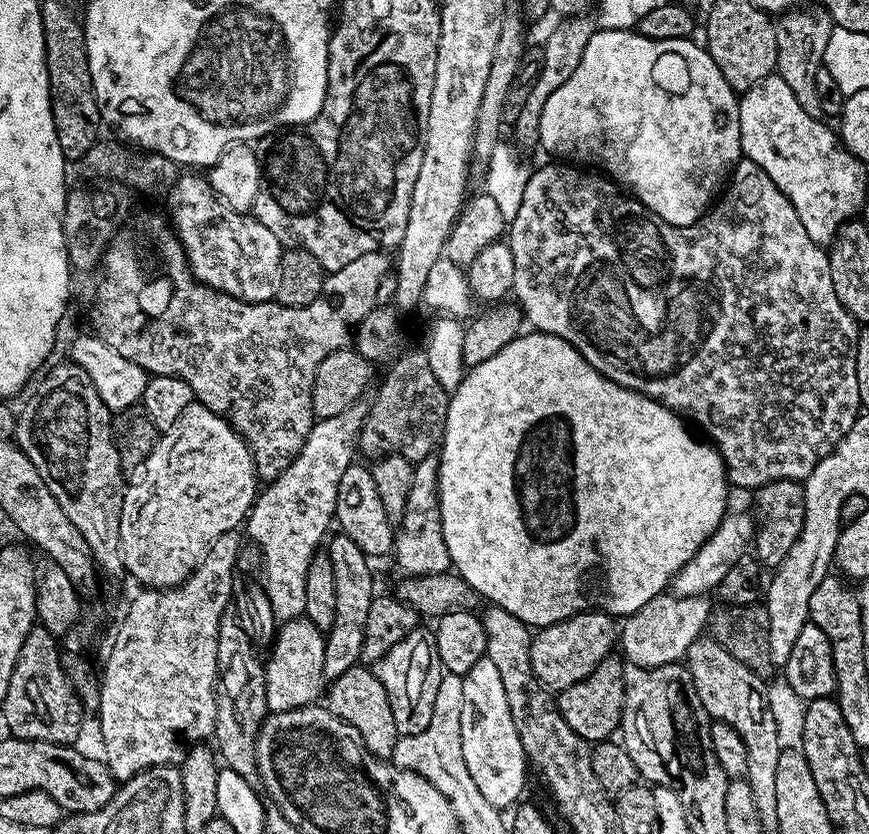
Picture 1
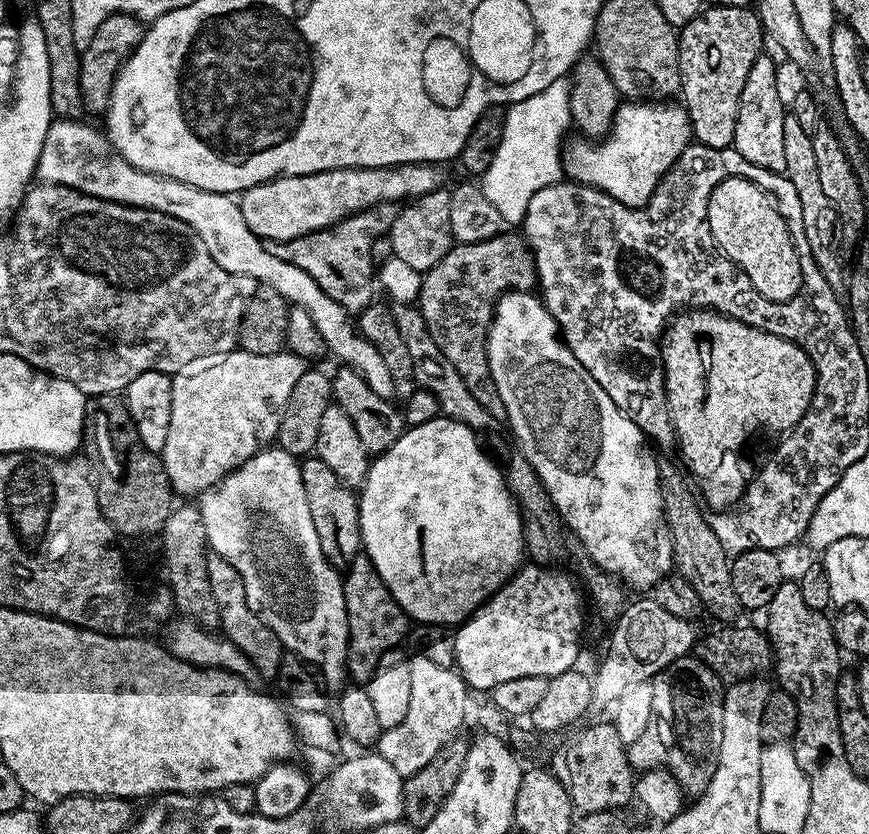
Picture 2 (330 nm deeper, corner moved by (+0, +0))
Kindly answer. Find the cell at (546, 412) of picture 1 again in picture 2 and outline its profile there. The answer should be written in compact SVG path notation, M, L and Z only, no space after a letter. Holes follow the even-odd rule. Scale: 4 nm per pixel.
M443 414L430 422L413 424L390 446L388 452L381 452L368 465L368 473L364 484L358 490L360 506L360 542L363 555L368 557L374 566L378 578L390 590L394 602L404 611L404 615L421 624L442 624L456 626L468 619L488 597L493 596L507 580L512 579L525 559L524 517L520 515L520 507L516 503L508 482L495 459L486 451L481 437L466 427L462 422L451 420Z

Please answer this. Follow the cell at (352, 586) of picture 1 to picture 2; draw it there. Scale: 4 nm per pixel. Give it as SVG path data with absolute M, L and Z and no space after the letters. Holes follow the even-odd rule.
M315 454L301 463L300 473L302 474L302 486L306 489L306 502L310 502L310 518L314 518L314 530L318 530L318 542L322 542L322 554L326 562L330 562L330 566L338 570L347 570L354 562L354 558L362 552L360 506L357 493L345 486L342 478L338 478L338 474L334 474L334 470L330 470L330 466L326 466L326 462L322 462Z

